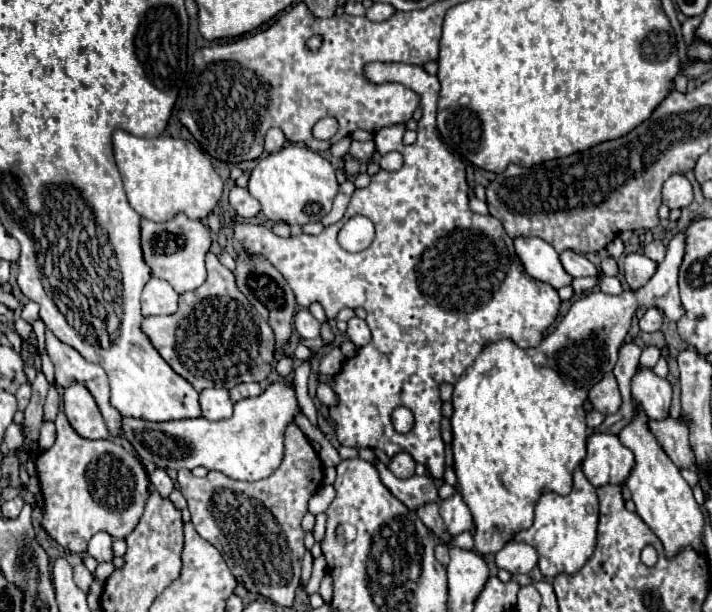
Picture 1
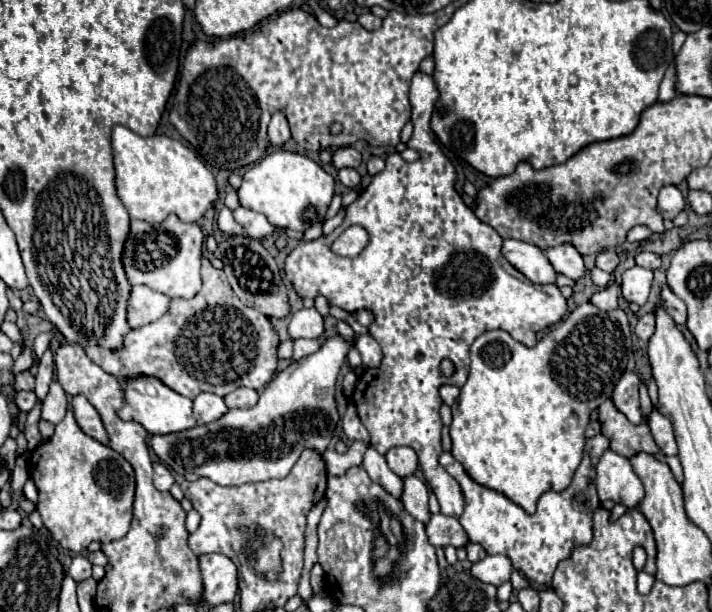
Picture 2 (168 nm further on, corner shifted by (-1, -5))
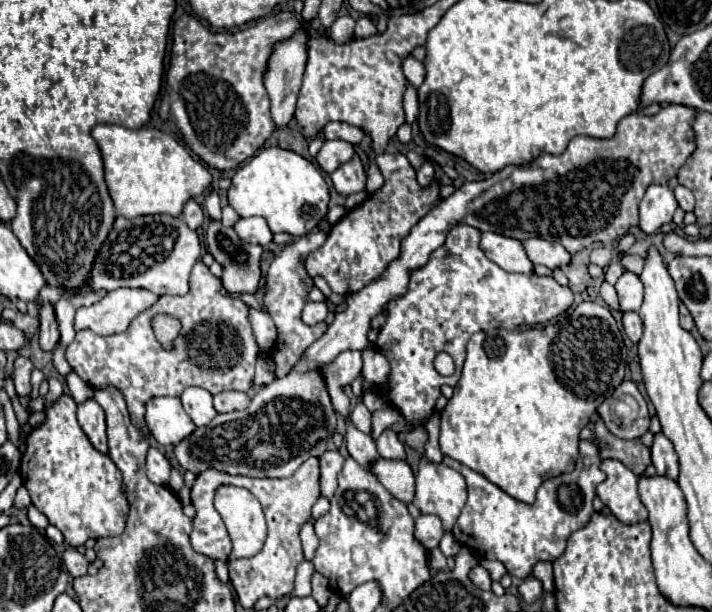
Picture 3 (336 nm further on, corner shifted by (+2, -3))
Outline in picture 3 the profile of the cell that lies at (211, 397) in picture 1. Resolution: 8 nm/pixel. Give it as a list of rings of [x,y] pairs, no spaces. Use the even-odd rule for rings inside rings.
[[[189,387],[183,391],[181,395],[181,403],[185,413],[193,419],[193,423],[197,427],[207,425],[215,415],[215,407],[213,407],[213,395],[201,387]]]

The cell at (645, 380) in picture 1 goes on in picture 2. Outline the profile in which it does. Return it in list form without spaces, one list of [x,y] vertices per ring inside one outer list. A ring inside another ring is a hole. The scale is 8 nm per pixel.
[[[652,411],[648,425],[650,425],[652,437],[654,437],[654,441],[656,441],[658,449],[660,449],[660,453],[662,453],[662,455],[666,455],[666,457],[676,455],[676,453],[678,453],[678,449],[676,449],[674,431],[672,431],[670,421],[668,421],[660,411]]]

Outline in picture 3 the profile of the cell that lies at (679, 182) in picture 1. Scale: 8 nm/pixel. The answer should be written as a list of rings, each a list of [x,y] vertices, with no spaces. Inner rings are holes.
[[[651,185],[639,205],[639,229],[647,235],[671,223],[677,209],[677,199],[669,187]]]

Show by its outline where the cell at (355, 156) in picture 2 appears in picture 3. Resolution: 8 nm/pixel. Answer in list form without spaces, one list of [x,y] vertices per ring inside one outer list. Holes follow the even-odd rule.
[[[325,141],[317,153],[317,163],[325,173],[333,173],[355,155],[355,147],[347,141]]]

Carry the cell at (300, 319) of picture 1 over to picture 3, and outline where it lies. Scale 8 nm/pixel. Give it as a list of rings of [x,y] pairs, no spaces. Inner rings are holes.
[[[307,303],[303,309],[303,321],[307,325],[317,325],[327,317],[327,305],[325,303]]]

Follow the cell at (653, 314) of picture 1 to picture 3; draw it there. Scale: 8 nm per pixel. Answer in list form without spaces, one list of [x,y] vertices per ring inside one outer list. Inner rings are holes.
[[[623,313],[623,327],[625,327],[625,333],[627,337],[637,343],[643,335],[643,319],[639,313]]]

